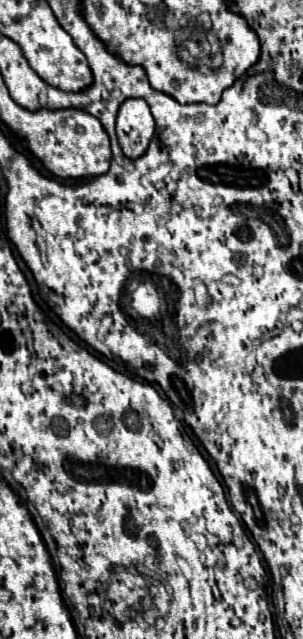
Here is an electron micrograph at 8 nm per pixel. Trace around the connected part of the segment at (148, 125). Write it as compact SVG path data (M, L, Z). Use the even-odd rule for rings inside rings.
M130 98L120 106L116 134L122 152L130 160L136 160L146 152L154 136L154 128L154 118L142 98Z

